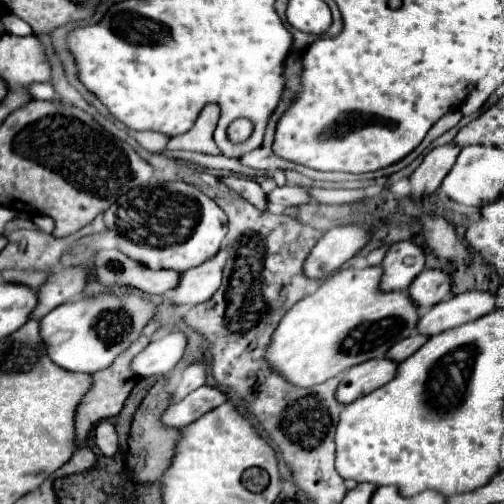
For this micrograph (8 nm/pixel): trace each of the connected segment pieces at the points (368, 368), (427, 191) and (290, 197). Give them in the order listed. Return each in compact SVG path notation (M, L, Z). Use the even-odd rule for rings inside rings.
M376 358L368 360L356 368L350 368L342 374L336 398L342 404L350 404L360 396L366 396L368 392L384 386L392 376L396 374L396 362L388 358Z
M450 142L446 146L438 146L432 152L428 152L424 156L422 164L410 176L410 182L412 182L410 196L412 198L424 198L424 196L430 196L434 190L438 190L446 172L456 162L460 150L462 148L456 146L456 142Z
M282 186L282 188L274 188L272 192L266 194L268 204L280 204L280 206L300 206L300 204L308 204L314 202L304 188L300 186Z

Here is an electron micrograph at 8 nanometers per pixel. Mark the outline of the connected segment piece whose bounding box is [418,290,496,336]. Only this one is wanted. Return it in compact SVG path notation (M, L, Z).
M470 290L456 294L430 310L426 310L418 322L418 332L426 336L434 336L438 332L456 328L464 322L472 322L496 308L496 294Z

